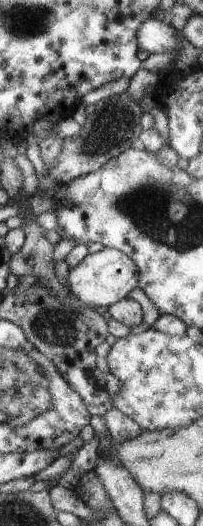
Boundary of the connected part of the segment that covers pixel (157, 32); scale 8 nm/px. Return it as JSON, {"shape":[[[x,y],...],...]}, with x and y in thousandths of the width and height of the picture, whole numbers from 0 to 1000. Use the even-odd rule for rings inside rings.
{"shape":[[[749,30],[719,34],[704,46],[680,53],[670,74],[680,89],[724,101],[783,103],[808,97],[847,97],[862,112],[852,124],[877,122],[872,70],[862,59],[837,48],[813,48]]]}

